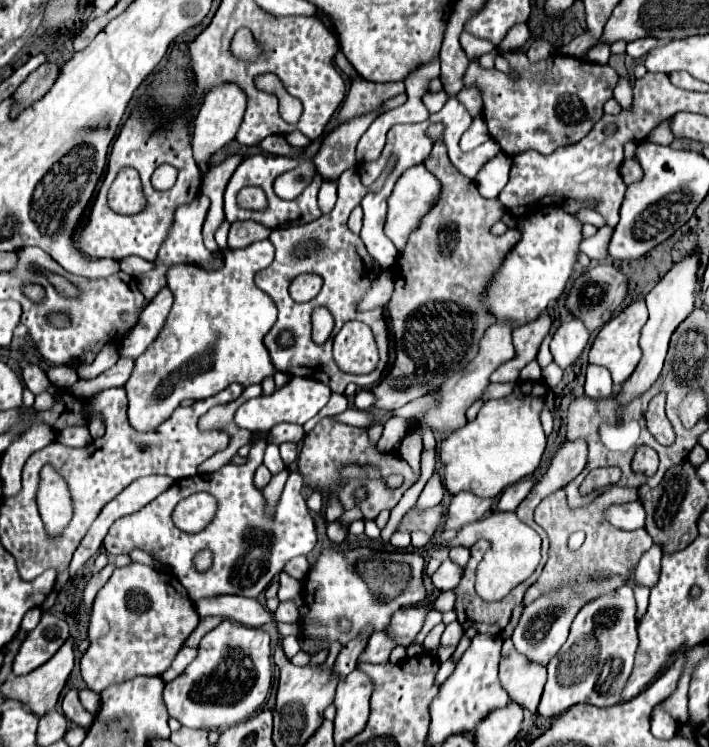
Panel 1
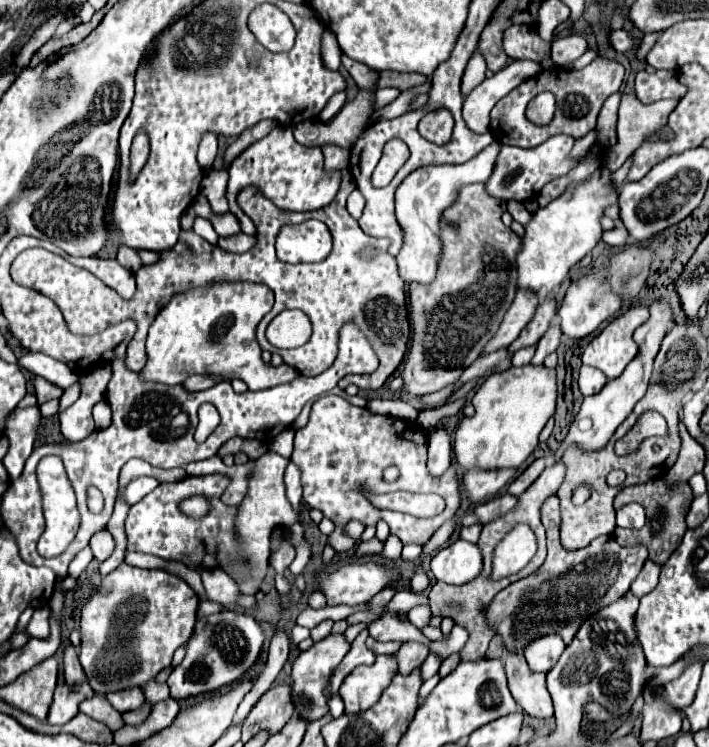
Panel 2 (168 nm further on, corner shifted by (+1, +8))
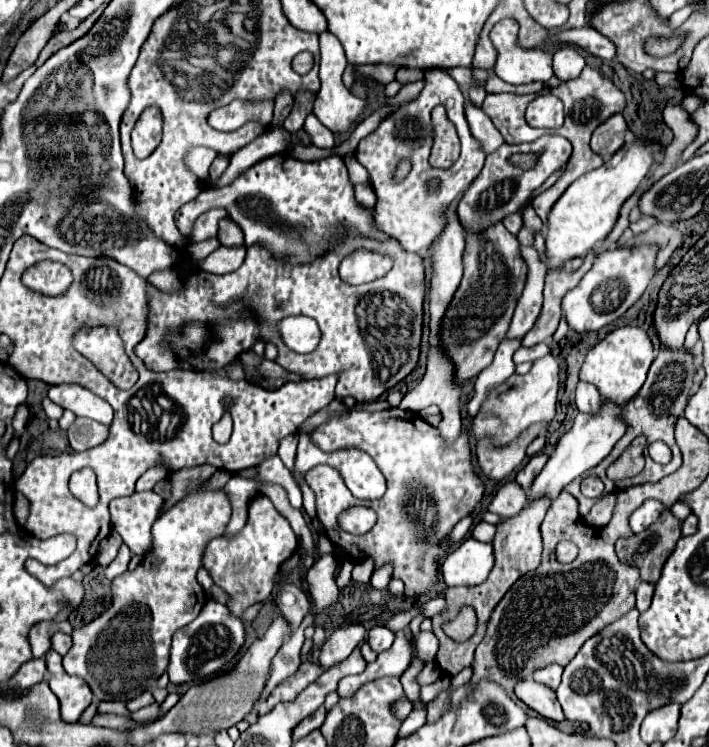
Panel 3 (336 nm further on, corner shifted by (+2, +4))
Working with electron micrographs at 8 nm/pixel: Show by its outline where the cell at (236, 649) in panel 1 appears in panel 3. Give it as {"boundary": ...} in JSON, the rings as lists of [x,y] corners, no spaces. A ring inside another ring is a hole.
{"boundary":[[[208,601],[200,611],[200,615],[190,625],[180,629],[172,639],[170,665],[168,665],[170,683],[184,685],[184,683],[216,677],[228,667],[228,663],[234,661],[244,641],[246,641],[244,623],[238,617],[234,617],[226,605],[218,601]]]}

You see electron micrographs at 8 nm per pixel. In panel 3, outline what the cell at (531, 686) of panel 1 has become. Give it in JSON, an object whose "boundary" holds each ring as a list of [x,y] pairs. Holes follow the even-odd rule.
{"boundary":[[[524,679],[516,683],[514,695],[542,717],[552,721],[564,721],[564,713],[556,699],[556,693],[548,685],[538,683],[534,679]]]}

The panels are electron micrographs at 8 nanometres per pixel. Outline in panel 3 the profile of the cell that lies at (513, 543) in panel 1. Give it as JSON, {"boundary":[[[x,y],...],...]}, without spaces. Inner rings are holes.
{"boundary":[[[508,481],[498,489],[488,511],[500,515],[502,519],[514,517],[516,513],[520,513],[520,509],[526,505],[526,501],[528,501],[528,497],[526,497],[524,489],[520,489],[514,481]]]}

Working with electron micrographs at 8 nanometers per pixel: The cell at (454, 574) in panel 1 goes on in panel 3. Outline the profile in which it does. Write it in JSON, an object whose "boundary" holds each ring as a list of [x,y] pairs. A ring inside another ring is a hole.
{"boundary":[[[472,537],[464,539],[458,549],[450,551],[442,561],[442,579],[448,587],[480,585],[486,581],[494,565],[492,545],[480,543]]]}

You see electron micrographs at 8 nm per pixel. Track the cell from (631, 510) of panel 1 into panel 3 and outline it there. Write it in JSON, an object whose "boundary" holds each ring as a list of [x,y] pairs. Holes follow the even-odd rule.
{"boundary":[[[648,499],[644,501],[632,515],[630,515],[630,529],[634,533],[640,533],[644,531],[648,525],[652,525],[658,517],[658,513],[664,509],[664,505],[656,499]]]}

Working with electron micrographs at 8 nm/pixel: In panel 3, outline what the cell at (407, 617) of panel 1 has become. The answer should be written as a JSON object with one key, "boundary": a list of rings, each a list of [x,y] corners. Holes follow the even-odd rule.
{"boundary":[[[376,625],[376,627],[372,627],[372,629],[368,631],[368,645],[370,645],[372,651],[376,651],[376,653],[382,653],[382,651],[390,649],[392,643],[394,643],[394,639],[396,639],[394,631],[390,631],[390,629],[386,629],[386,627],[380,627],[380,625]]]}

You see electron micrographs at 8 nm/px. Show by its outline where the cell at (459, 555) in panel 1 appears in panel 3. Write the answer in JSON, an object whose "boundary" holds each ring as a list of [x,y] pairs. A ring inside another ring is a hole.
{"boundary":[[[480,521],[480,523],[472,529],[472,533],[470,533],[470,535],[472,535],[476,541],[484,541],[484,543],[488,543],[488,541],[494,537],[494,533],[496,533],[494,525]]]}

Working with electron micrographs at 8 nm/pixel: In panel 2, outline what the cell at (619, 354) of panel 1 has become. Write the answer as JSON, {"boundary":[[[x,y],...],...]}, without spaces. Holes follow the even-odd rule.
{"boundary":[[[645,305],[629,307],[589,343],[583,353],[583,363],[603,371],[607,379],[619,377],[629,361],[633,361],[633,357],[639,353],[637,343],[633,341],[633,331],[647,319],[649,309]]]}

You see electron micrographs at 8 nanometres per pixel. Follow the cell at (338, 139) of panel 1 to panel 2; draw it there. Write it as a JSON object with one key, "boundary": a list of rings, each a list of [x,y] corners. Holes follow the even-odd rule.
{"boundary":[[[377,89],[377,93],[375,93],[375,97],[377,97],[377,103],[375,103],[375,109],[381,109],[383,105],[387,105],[387,103],[391,103],[397,95],[399,95],[401,91],[399,89]]]}

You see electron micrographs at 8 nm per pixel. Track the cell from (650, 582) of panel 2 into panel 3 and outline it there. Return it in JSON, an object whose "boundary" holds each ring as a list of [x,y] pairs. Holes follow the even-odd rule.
{"boundary":[[[642,581],[636,589],[636,609],[638,611],[646,611],[650,607],[650,599],[652,599],[652,593],[654,593],[654,585],[652,583],[646,583]]]}

